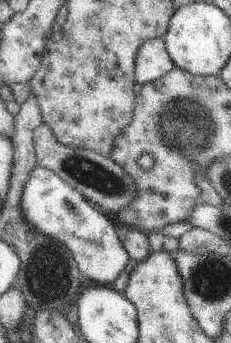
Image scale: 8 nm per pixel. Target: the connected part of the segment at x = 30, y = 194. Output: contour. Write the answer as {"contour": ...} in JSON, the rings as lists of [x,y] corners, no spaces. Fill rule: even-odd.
{"contour":[[[36,166],[22,191],[20,211],[28,221],[28,229],[36,229],[36,233],[53,237],[68,247],[84,280],[110,287],[124,271],[130,255],[120,241],[115,222],[51,169]]]}

